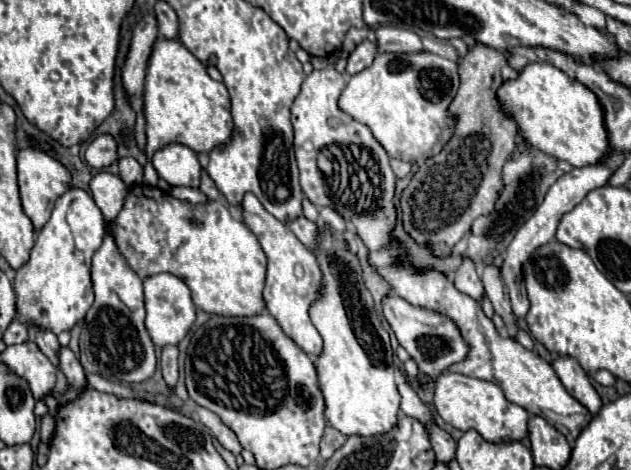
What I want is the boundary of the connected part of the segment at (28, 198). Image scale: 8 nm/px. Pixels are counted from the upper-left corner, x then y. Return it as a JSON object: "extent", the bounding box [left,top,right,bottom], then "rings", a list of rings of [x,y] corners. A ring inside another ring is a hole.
{"extent":[17,146,71,230],"rings":[[[31,146],[19,150],[19,154],[17,154],[17,172],[19,172],[19,192],[21,192],[23,210],[31,218],[35,230],[39,230],[49,220],[53,202],[69,188],[71,176],[59,160],[55,160],[53,156],[45,154],[43,150],[37,150],[37,148],[31,148]]]}

